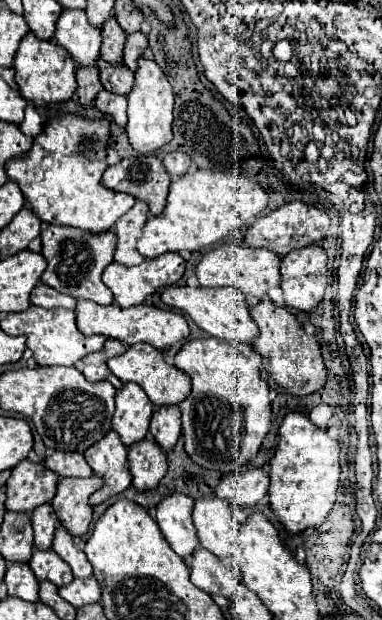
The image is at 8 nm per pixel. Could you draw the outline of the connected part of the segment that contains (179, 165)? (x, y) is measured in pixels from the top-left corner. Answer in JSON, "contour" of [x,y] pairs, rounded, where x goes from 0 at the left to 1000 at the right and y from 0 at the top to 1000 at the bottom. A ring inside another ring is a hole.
{"contour":[[[445,245],[445,248],[435,248],[435,255],[424,261],[429,261],[445,287],[461,290],[461,287],[471,287],[471,284],[482,284],[492,277],[503,258],[482,245]]]}

